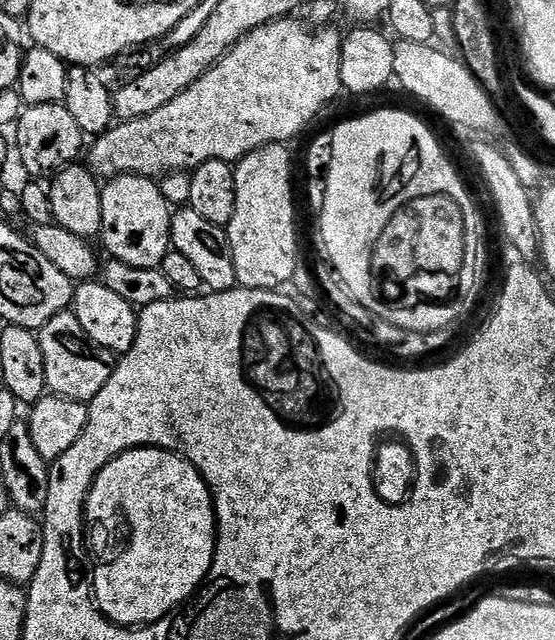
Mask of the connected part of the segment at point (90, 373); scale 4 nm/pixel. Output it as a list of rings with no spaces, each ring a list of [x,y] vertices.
[[[72,309],[59,312],[59,316],[51,316],[51,320],[41,326],[39,337],[43,348],[43,368],[47,371],[46,391],[76,402],[92,402],[103,384],[111,380],[115,355],[107,348],[99,348],[99,344],[83,332],[83,324],[79,324]]]

